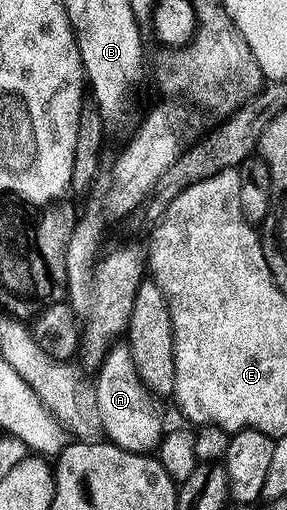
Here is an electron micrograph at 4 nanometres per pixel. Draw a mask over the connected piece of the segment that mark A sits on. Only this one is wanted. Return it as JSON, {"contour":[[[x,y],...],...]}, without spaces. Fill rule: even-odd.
{"contour":[[[116,344],[110,349],[104,362],[96,370],[93,385],[105,439],[138,455],[148,454],[157,449],[166,425],[164,426],[162,414],[156,406],[155,397],[150,395],[147,388],[140,382],[140,376],[136,372],[136,366],[133,365],[127,345]]]}

